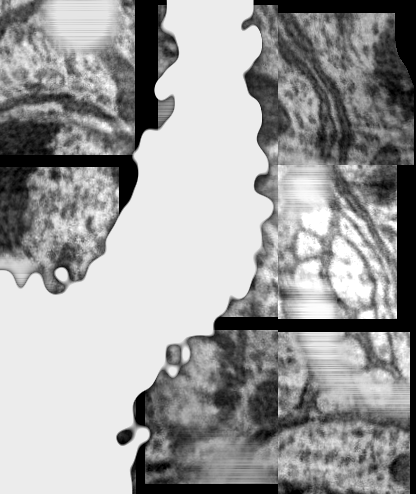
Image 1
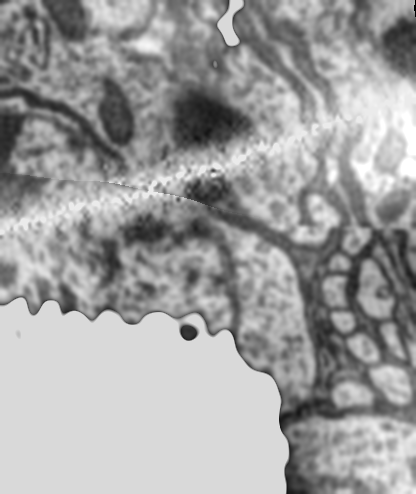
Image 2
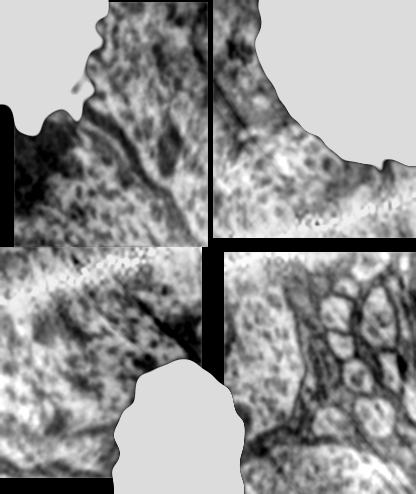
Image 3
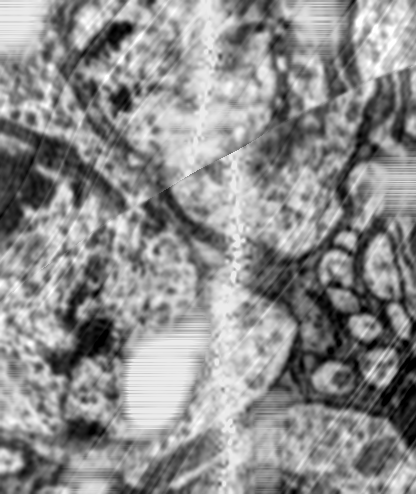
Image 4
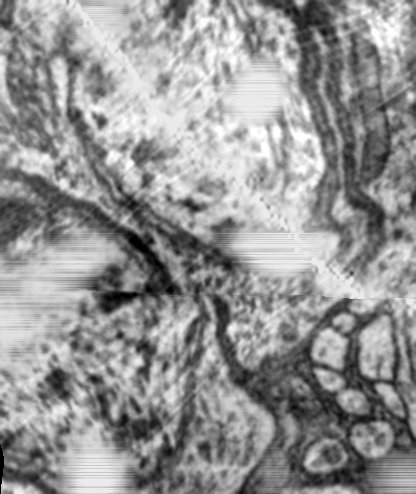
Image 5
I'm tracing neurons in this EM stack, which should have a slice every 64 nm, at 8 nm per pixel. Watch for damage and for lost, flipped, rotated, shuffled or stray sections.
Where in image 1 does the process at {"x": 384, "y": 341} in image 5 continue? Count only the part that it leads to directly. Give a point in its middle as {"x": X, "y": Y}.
{"x": 347, "y": 272}

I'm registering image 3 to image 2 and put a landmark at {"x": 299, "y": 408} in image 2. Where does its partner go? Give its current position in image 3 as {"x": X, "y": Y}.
{"x": 278, "y": 428}

